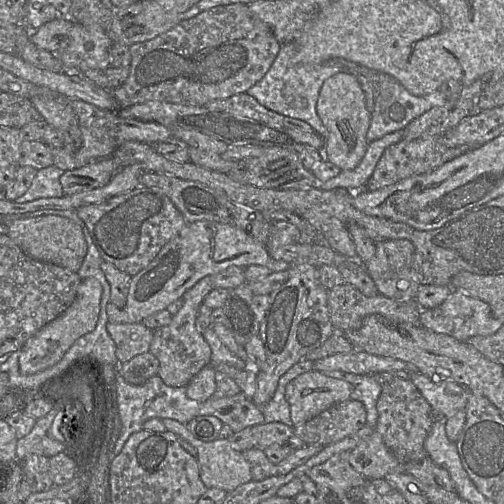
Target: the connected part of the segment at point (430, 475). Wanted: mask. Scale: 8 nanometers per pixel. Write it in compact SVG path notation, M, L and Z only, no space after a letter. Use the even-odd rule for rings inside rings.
M387 371L374 374L382 391L377 401L378 419L375 426L386 447L403 465L403 473L419 482L455 492L455 484L448 471L436 465L424 448L424 442L434 423L434 413L428 401L411 381L410 371Z

